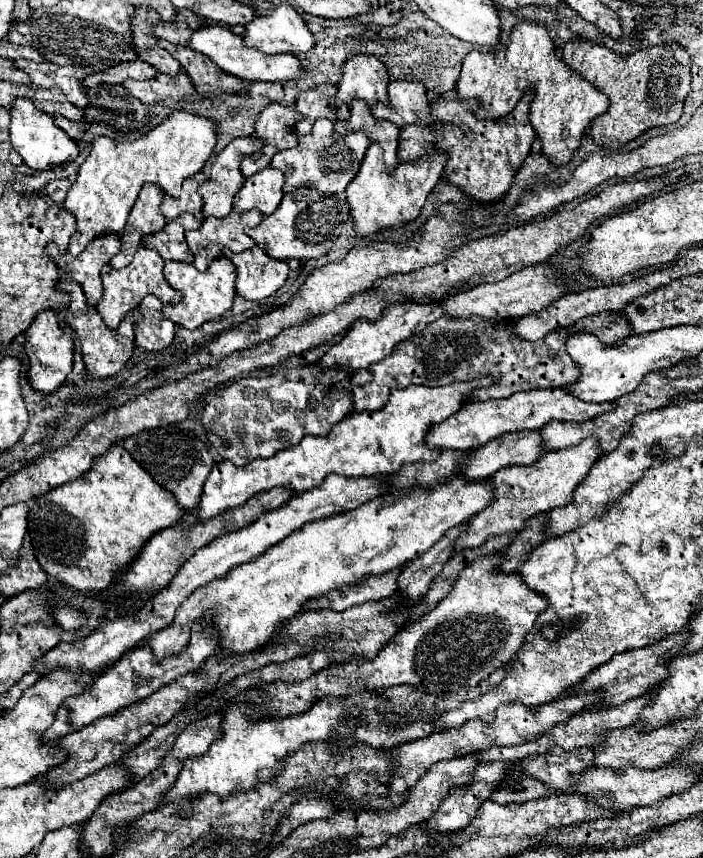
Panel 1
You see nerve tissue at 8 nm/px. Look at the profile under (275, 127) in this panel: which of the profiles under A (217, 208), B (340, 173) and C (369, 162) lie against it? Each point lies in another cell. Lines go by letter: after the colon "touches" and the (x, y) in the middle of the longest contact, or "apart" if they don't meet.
A: touches (258, 139)
B: touches (289, 147)
C: apart

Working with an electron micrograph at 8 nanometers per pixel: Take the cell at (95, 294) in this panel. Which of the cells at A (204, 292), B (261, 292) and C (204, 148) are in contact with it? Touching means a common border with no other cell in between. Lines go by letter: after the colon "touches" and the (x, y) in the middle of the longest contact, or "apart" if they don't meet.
A: apart
B: apart
C: touches (89, 242)

